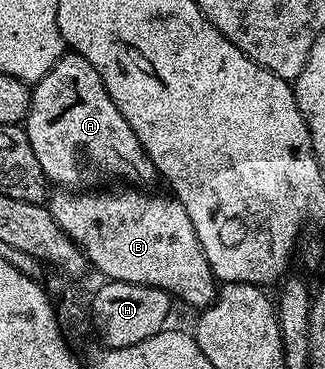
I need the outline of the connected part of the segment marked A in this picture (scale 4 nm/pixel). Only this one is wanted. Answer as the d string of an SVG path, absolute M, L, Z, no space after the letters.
M67 51L33 85L30 94L28 114L24 121L26 137L32 146L32 154L36 154L36 162L40 162L40 170L45 174L51 185L62 190L94 190L105 180L114 180L119 176L127 180L130 186L150 186L153 180L159 179L158 171L154 169L154 163L148 158L148 154L142 149L142 144L136 138L132 126L116 110L108 90L102 85L100 74L84 57L76 51Z

